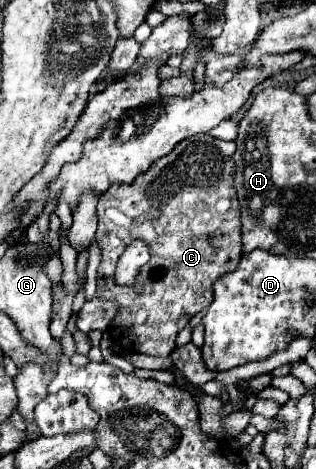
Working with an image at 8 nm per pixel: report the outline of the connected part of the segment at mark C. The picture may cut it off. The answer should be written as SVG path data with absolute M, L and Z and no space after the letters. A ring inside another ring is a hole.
M199 134L179 142L171 154L153 162L153 166L133 184L111 186L111 190L99 198L97 242L101 246L101 264L97 270L97 296L103 300L115 300L119 304L119 312L111 320L109 334L113 344L123 352L163 358L169 356L175 348L177 334L197 312L205 310L213 302L213 284L237 268L241 260L241 222L237 192L233 188L233 154L235 142ZM133 240L143 240L149 246L151 260L139 270L133 286L119 286L113 280L115 266L123 250Z

